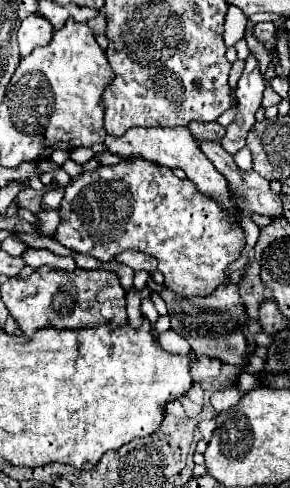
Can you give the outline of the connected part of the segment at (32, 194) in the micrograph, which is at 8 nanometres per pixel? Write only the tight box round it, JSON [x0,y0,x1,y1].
[17,188,43,214]

